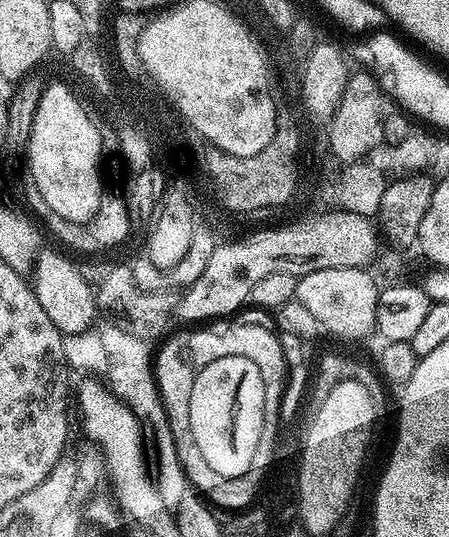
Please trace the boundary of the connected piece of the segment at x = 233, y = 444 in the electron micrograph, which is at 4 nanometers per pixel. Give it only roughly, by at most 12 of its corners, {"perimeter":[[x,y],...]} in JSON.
{"perimeter":[[250,358],[196,372],[190,430],[210,471],[260,452],[262,374]]}

